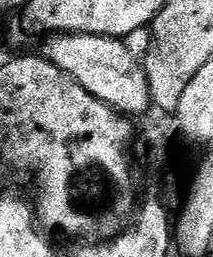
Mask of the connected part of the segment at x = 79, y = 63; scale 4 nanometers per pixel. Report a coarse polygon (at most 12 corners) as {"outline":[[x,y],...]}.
{"outline":[[52,34],[44,59],[124,117],[152,107],[124,40]]}

